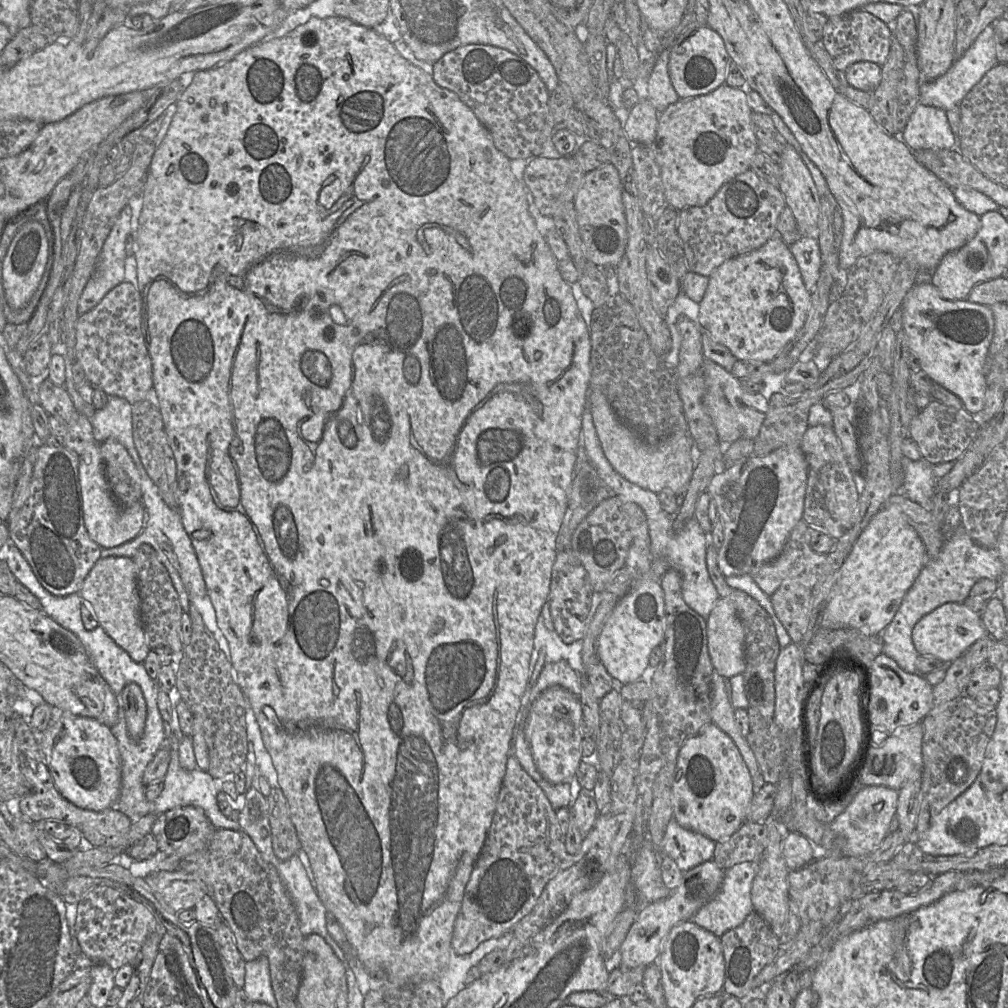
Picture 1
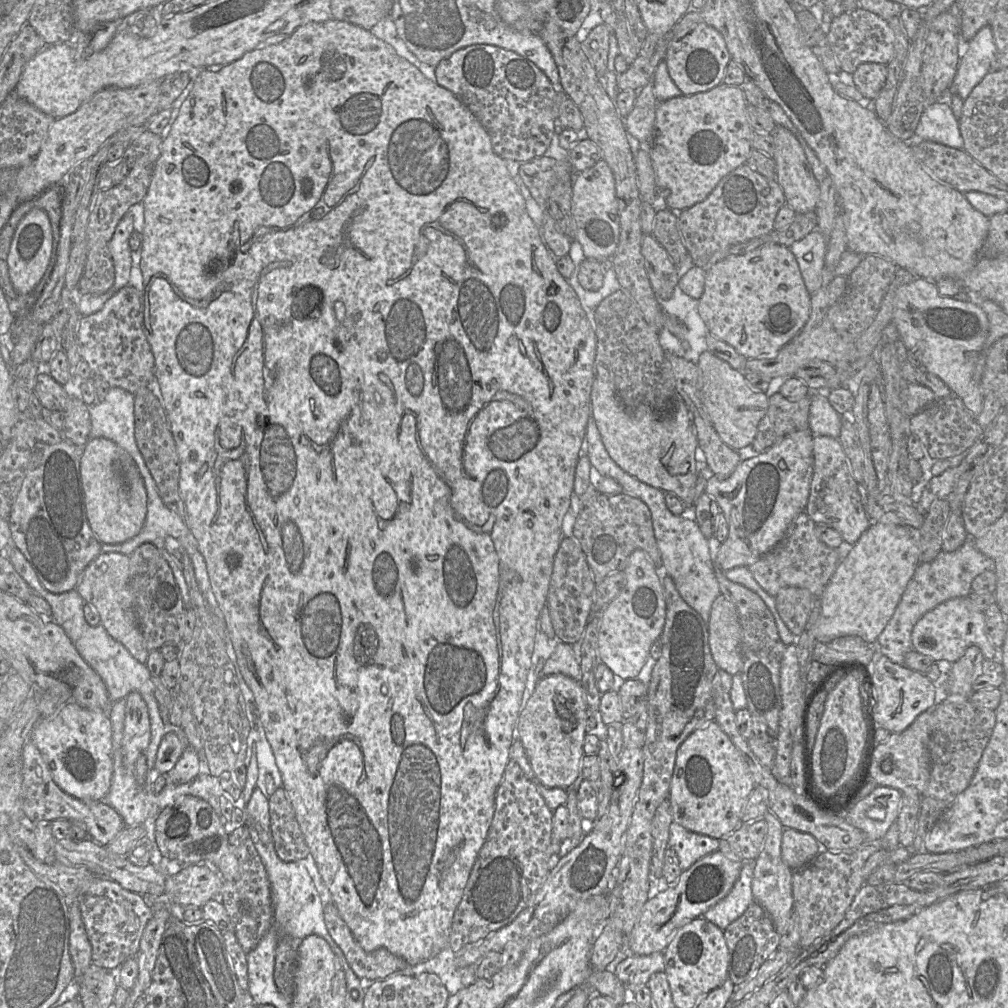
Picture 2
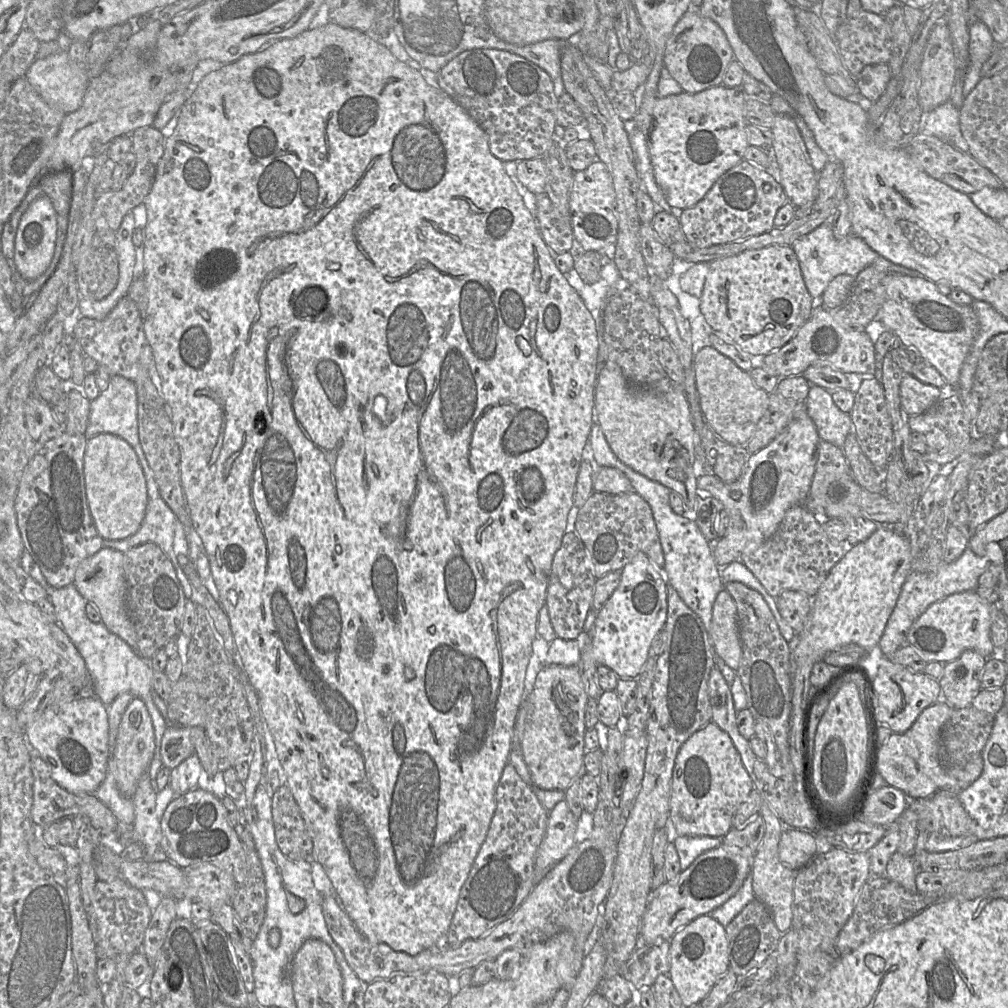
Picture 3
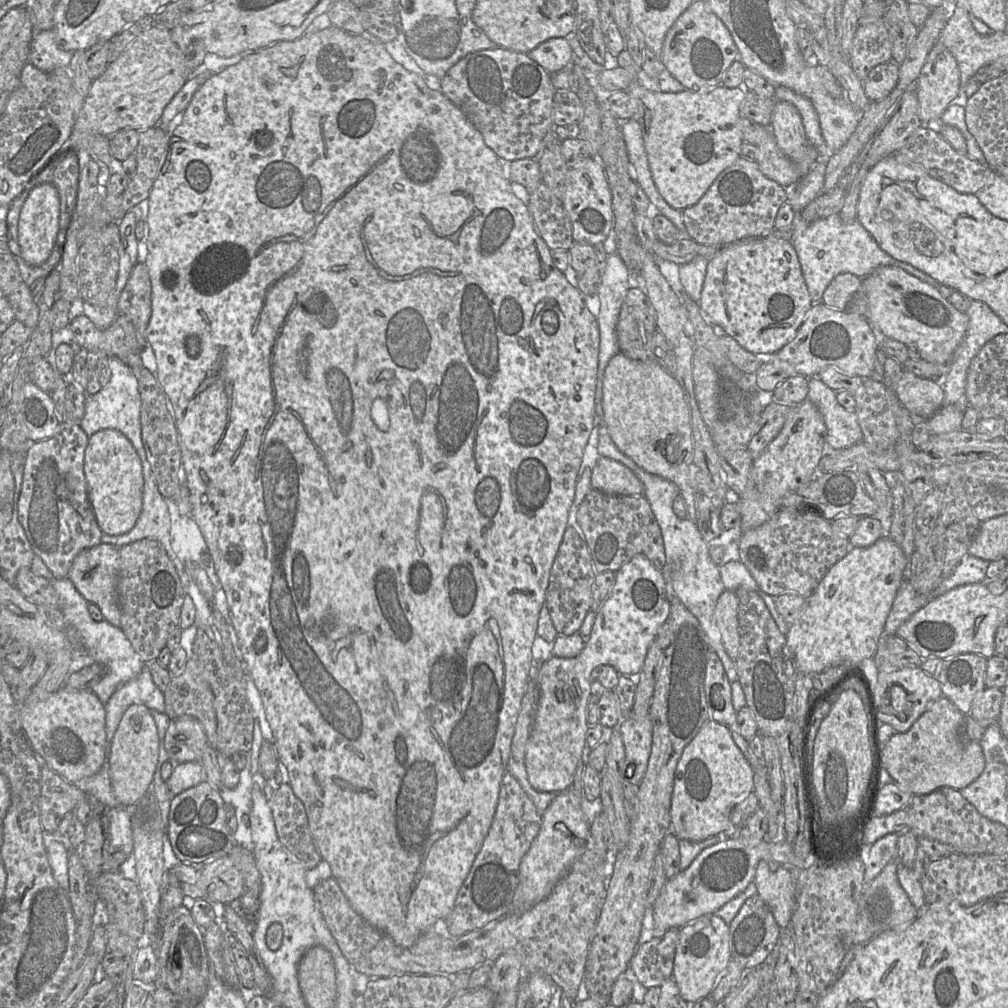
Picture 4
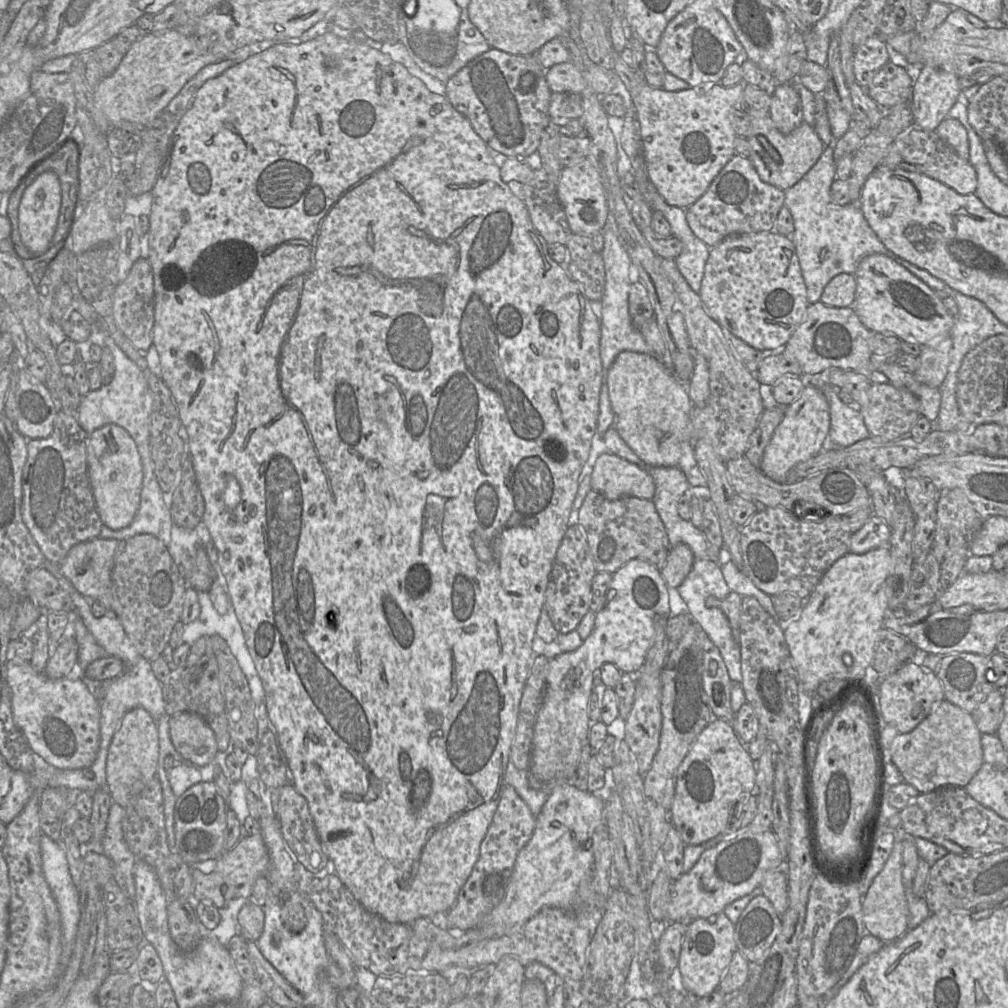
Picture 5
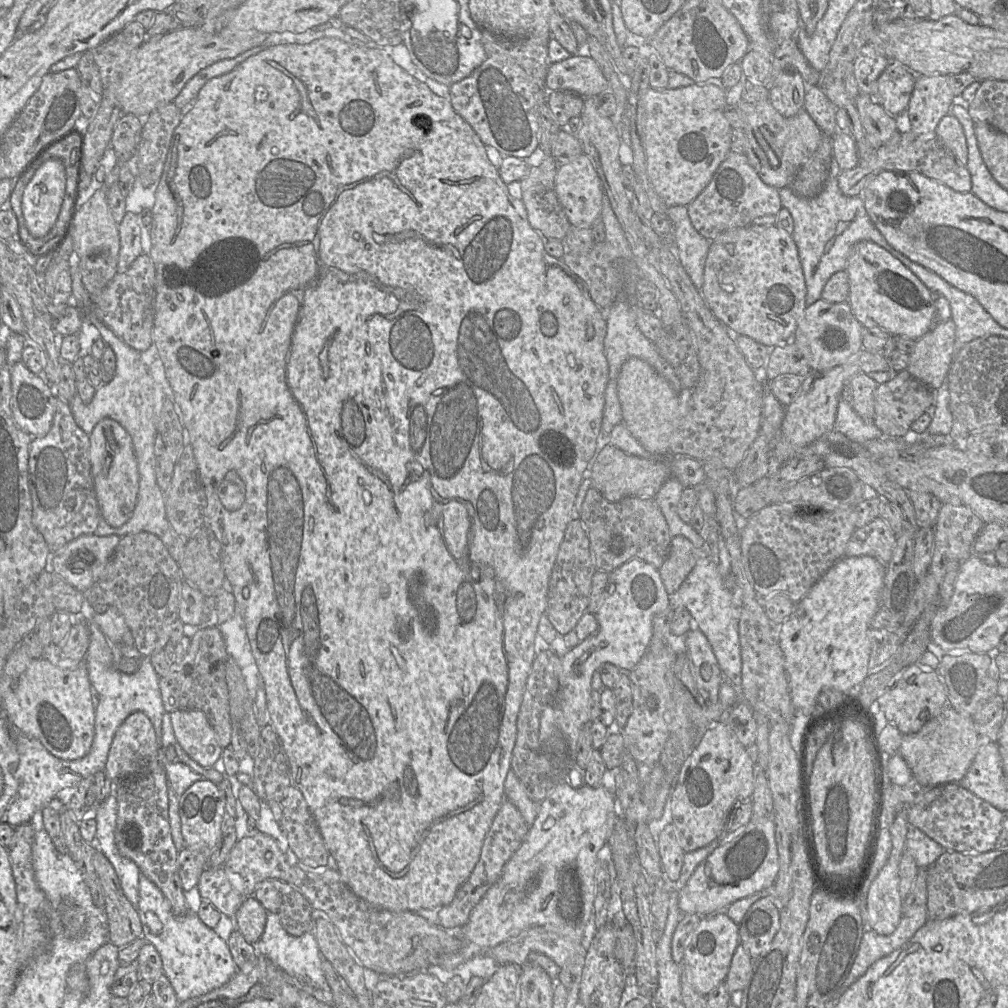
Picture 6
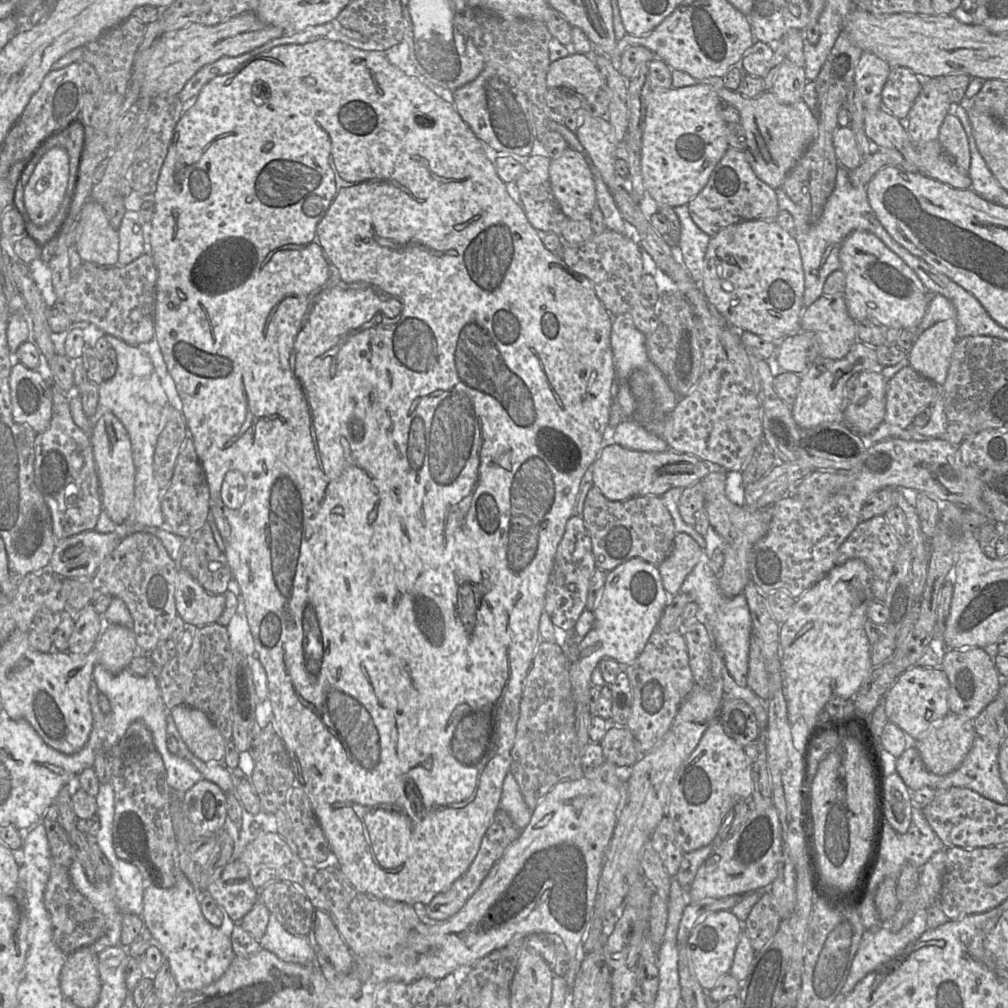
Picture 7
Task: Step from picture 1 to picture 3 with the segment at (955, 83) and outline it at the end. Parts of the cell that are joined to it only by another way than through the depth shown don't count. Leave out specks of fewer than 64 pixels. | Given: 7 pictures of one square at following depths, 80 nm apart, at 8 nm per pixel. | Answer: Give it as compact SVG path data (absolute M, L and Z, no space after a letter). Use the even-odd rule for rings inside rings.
M981 20L969 26L969 63L962 89L964 98L980 81L981 68L994 51L995 45L988 27Z

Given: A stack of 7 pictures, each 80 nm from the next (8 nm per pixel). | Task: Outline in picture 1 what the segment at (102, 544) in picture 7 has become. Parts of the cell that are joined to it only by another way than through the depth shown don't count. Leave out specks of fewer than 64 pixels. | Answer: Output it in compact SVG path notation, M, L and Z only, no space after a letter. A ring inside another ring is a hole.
M129 557L99 558L85 578L79 595L96 615L99 625L136 663L143 663L152 650L147 644L140 615L136 565Z

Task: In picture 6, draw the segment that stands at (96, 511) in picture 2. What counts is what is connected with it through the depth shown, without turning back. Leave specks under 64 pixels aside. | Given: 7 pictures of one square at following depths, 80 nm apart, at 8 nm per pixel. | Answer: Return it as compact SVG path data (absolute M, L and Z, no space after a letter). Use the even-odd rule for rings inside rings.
M104 418L89 435L93 487L102 518L119 528L131 517L138 497L139 472L130 434L115 420Z

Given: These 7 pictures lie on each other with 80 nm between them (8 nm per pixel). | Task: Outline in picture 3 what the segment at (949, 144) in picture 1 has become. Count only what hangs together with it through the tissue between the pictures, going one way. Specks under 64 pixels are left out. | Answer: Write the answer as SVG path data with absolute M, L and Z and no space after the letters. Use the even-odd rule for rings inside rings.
M949 101L928 113L922 111L920 133L935 136L958 150L968 153L968 144L960 130L959 115L960 110Z

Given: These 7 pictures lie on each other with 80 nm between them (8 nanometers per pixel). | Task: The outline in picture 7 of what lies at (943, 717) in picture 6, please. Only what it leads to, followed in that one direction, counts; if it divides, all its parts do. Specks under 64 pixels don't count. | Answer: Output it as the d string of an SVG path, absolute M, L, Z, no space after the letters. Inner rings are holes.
M949 713L925 737L916 740L915 747L926 768L942 776L955 771L962 764L975 738L973 720Z

